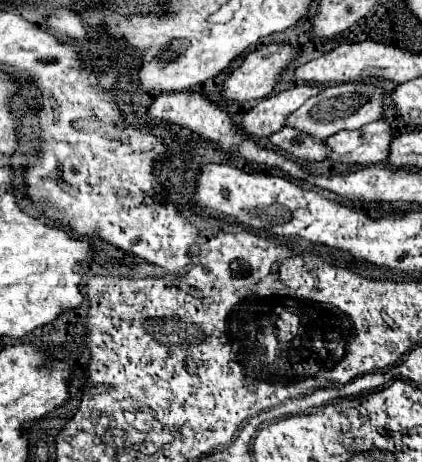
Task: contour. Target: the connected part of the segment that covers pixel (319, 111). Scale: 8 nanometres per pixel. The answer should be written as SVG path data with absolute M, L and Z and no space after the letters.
M339 84L323 88L317 96L311 96L299 110L285 118L289 128L295 128L313 140L325 140L339 130L357 130L369 122L381 118L383 90L373 84Z

